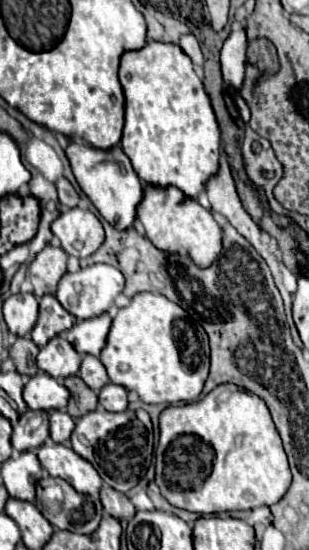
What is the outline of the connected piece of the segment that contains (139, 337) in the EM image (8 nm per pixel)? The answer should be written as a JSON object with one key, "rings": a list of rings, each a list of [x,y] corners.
{"rings":[[[123,289],[107,313],[112,318],[112,328],[100,360],[106,366],[110,382],[134,390],[146,404],[198,400],[210,368],[208,336],[182,306],[154,292],[140,292],[128,298]]]}

